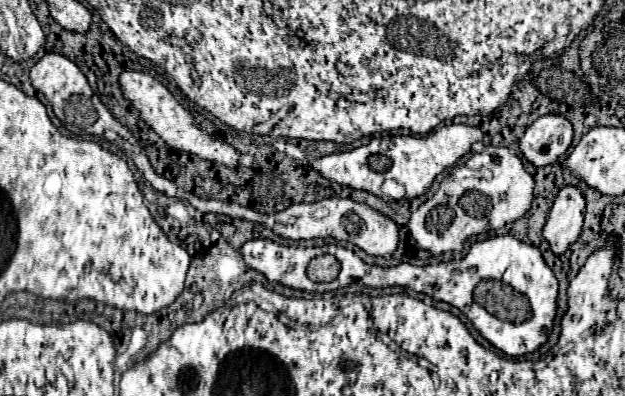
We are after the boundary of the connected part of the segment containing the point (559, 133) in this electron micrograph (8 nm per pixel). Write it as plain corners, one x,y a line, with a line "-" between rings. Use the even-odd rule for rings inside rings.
548,113
538,117
520,139
520,149
524,157
534,167
544,167
556,163
558,157
566,153
574,137
572,123
568,117
558,113

